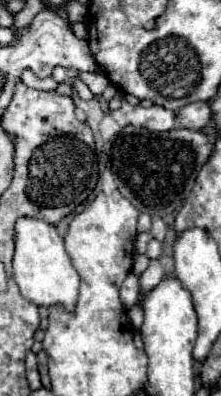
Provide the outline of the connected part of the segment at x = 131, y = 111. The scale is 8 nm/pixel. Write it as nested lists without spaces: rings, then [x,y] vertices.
[[[122,100],[120,108],[110,112],[110,116],[120,124],[120,126],[140,126],[152,132],[166,132],[172,130],[178,124],[178,116],[172,110],[166,110],[164,106],[132,106],[126,100]]]

